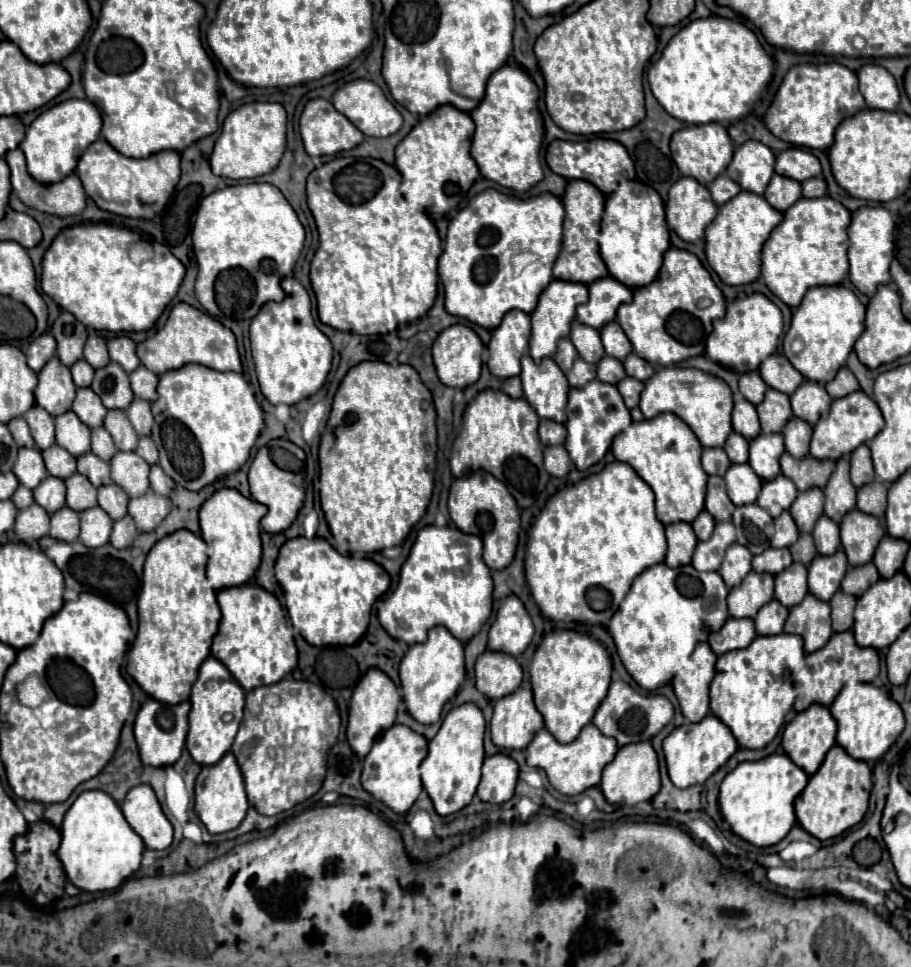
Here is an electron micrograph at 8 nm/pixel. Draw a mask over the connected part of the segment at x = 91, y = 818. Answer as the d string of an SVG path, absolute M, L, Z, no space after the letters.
M102 790L82 792L64 816L62 842L58 848L58 858L64 864L68 880L82 890L102 892L114 890L126 882L138 868L144 852L144 842L126 826L122 810L118 804Z

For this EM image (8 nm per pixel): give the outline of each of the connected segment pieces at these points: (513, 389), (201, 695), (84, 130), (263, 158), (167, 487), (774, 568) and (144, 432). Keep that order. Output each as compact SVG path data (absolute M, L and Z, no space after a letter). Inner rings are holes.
M514 376L514 378L502 380L502 392L508 394L510 398L522 398L524 392L522 392L522 382L520 382L520 378Z
M210 656L202 664L198 680L192 686L190 704L192 710L190 710L190 730L186 738L186 748L198 764L202 766L216 764L232 748L232 742L236 738L244 714L244 690L242 686L238 686L238 682L234 682L226 666L222 666L222 662ZM226 716L230 716L230 720L226 720Z
M66 100L42 112L26 130L20 148L26 154L28 174L42 184L56 184L76 170L84 150L100 138L102 116L90 100Z
M252 102L230 112L214 144L210 166L222 178L256 178L276 170L286 150L286 110L274 102Z
M152 466L150 468L150 488L160 496L170 498L174 490L174 482L170 482L170 476L166 476L160 466Z
M766 548L762 554L754 556L752 570L760 574L780 574L784 568L792 564L792 556L788 548Z
M134 398L134 402L128 406L126 410L128 420L132 422L134 430L140 436L148 436L150 428L152 428L152 412L150 412L150 402L142 402L140 398Z

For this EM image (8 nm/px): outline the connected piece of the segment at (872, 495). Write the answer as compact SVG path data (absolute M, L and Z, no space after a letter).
M874 480L858 490L858 510L876 516L878 520L884 518L886 512L886 484L882 480Z

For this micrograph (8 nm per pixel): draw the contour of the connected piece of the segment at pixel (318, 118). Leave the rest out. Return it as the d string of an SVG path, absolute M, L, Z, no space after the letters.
M324 98L310 100L304 106L300 116L300 134L310 156L346 152L364 140L364 134Z

